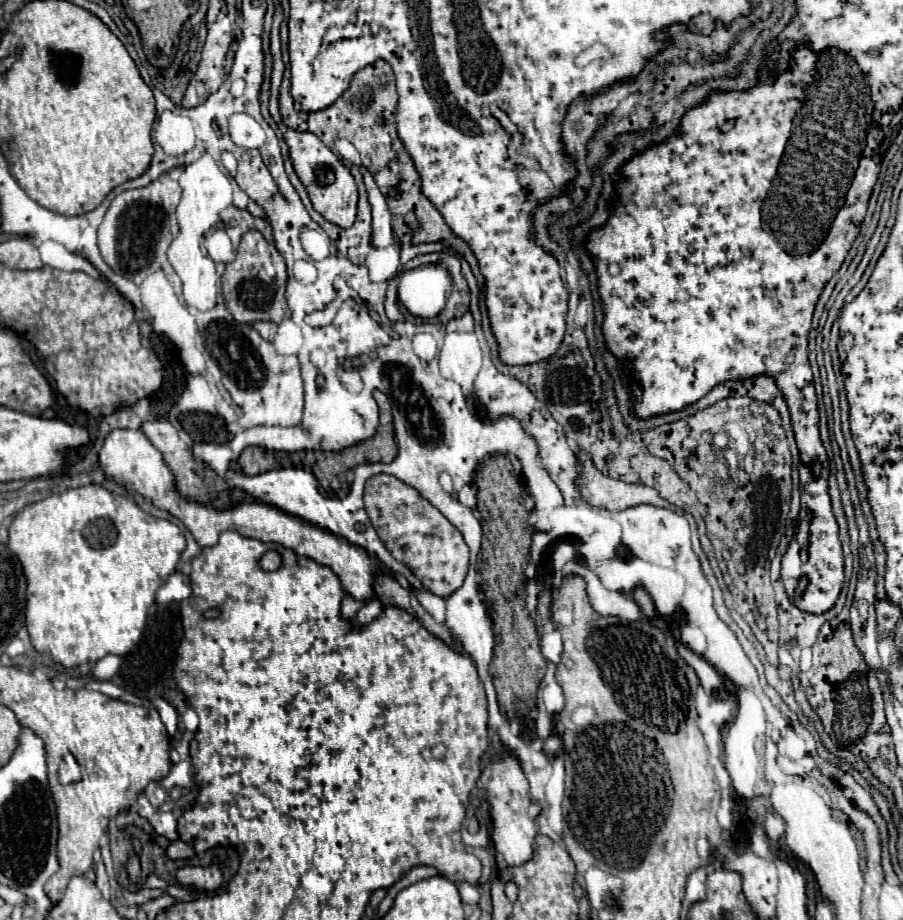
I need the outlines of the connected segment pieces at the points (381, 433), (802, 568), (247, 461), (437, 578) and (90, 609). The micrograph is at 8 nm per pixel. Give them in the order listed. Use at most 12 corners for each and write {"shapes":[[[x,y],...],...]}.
{"shapes":[[[387,396],[373,398],[381,422],[373,438],[343,452],[347,468],[391,462],[397,456],[393,416]],[[829,468],[801,484],[803,548],[791,540],[781,582],[811,614],[835,606],[843,548],[829,498]],[[245,448],[239,466],[245,474],[279,468],[273,452]],[[375,474],[365,508],[424,587],[463,584],[469,546],[415,488]],[[101,486],[25,506],[33,646],[125,656],[183,532]]]}

